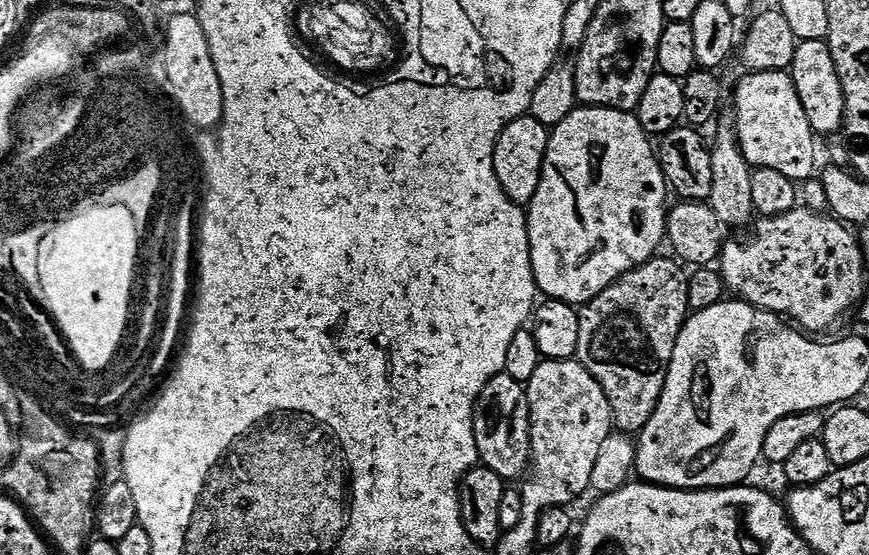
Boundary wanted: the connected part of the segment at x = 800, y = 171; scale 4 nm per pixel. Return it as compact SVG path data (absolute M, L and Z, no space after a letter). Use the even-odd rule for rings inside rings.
M752 72L736 88L734 121L741 154L753 169L769 168L797 182L808 180L816 172L817 133L806 118L791 75L783 72Z

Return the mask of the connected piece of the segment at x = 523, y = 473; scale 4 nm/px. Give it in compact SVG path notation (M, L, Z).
M501 374L484 387L474 410L474 438L483 467L494 470L505 482L520 482L528 476L532 463L532 415L528 390L521 381Z

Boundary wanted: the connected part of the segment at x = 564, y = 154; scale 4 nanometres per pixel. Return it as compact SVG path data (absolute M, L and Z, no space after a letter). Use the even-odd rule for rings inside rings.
M577 106L561 124L551 129L548 138L548 149L544 159L542 178L538 182L538 190L532 201L526 206L528 214L528 233L530 234L530 254L532 269L536 279L537 289L549 300L561 300L573 306L583 306L591 302L602 290L606 290L615 280L621 280L627 272L633 272L638 266L653 259L656 252L666 240L670 189L667 178L660 168L657 149L654 147L640 120L630 112L620 112L617 108L593 108L591 106Z

